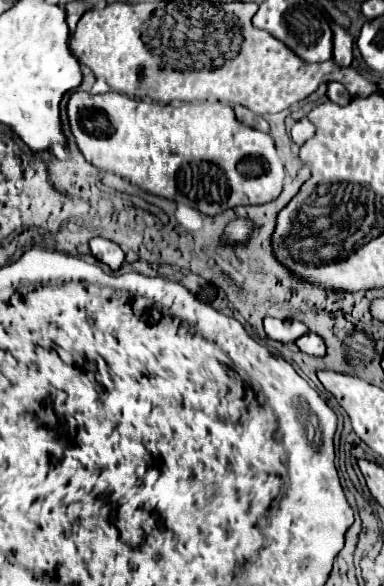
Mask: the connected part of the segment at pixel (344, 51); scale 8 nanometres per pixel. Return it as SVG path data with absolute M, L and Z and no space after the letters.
M340 27L340 31L334 31L334 59L340 65L350 65L352 63L352 35Z

